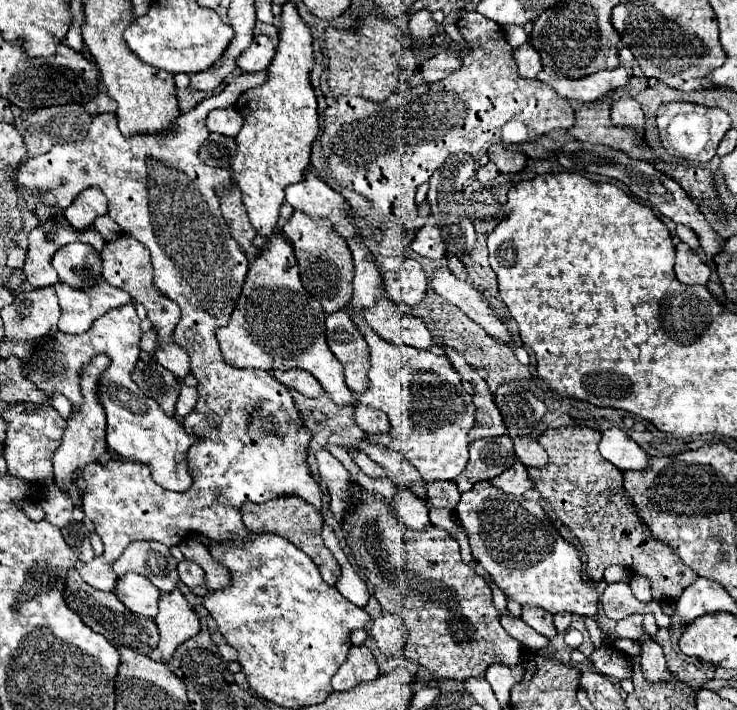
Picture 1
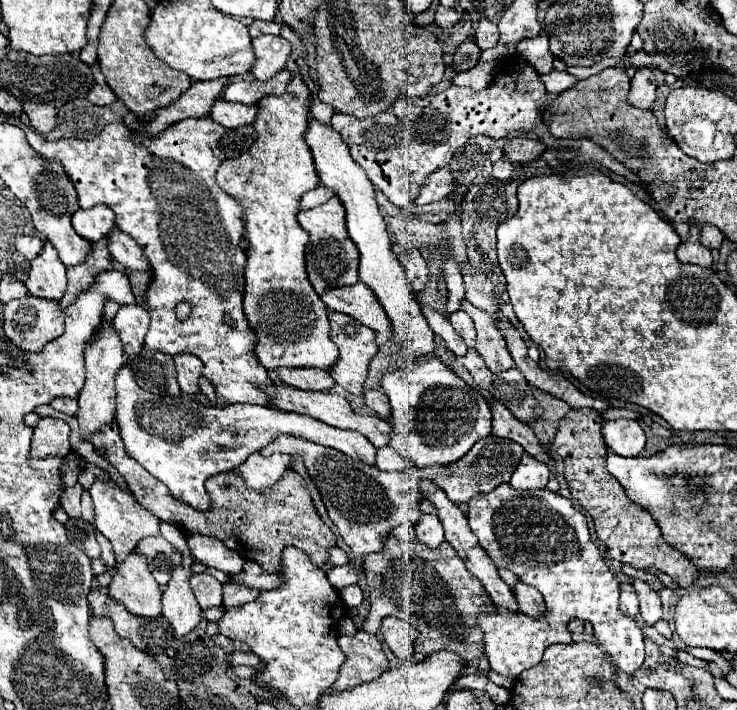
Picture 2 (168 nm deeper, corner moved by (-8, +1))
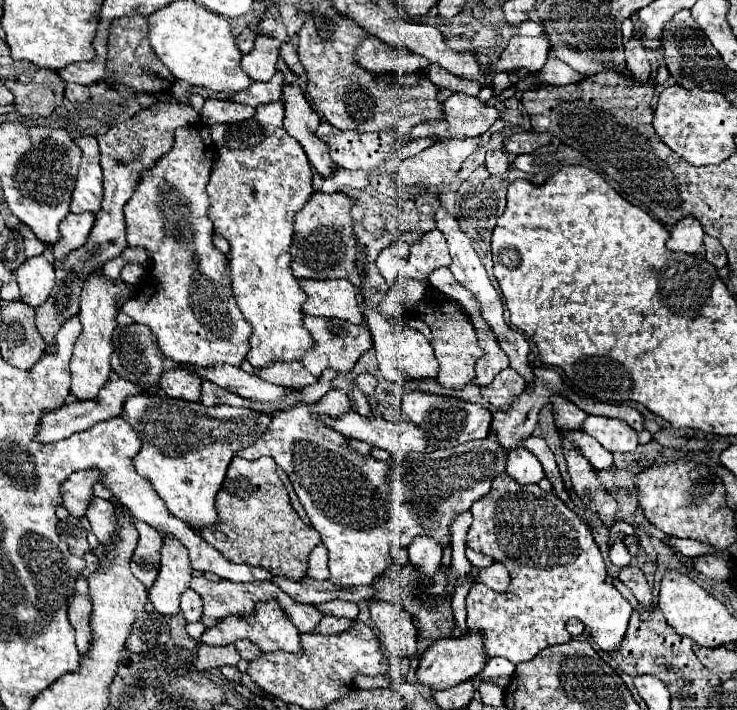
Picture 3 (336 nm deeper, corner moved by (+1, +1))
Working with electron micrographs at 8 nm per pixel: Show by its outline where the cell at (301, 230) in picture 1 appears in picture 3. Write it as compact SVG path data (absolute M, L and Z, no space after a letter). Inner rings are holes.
M314 192L308 204L296 214L296 226L290 244L290 268L296 278L350 278L350 274L356 270L358 260L358 242L354 236L356 222L352 218L352 206L354 200L342 192Z

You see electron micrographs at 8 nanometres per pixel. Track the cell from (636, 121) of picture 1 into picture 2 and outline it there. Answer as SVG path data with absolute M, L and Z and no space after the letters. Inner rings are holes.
M637 68L633 80L631 80L631 90L627 94L627 102L635 108L653 108L655 102L655 74L649 68Z

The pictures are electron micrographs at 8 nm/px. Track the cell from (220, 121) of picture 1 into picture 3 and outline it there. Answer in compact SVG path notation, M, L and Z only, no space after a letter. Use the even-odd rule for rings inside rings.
M206 100L202 120L206 124L232 124L254 116L254 108L230 100Z

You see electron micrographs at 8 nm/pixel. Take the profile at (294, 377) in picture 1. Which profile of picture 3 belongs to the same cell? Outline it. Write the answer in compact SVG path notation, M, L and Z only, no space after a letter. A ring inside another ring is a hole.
M274 362L274 364L258 370L258 376L266 382L294 388L294 390L316 384L316 380L318 380L300 362Z

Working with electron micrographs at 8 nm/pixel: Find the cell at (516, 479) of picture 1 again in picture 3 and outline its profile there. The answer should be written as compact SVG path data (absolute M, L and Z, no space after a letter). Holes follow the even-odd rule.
M518 446L514 450L508 452L506 458L506 470L508 474L518 482L518 484L536 484L544 478L544 470L542 464L538 462L538 458L526 450L524 446Z

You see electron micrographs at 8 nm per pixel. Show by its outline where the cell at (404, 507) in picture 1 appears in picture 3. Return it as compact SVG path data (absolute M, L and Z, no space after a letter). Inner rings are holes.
M418 536L410 544L410 564L414 568L418 566L418 572L422 572L426 578L434 578L442 560L442 548L440 544L430 536Z

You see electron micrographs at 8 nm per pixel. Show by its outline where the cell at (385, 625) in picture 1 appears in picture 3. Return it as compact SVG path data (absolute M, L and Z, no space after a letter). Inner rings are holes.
M382 600L368 602L372 622L382 634L382 646L394 656L416 654L416 628L412 616L402 604L390 604Z

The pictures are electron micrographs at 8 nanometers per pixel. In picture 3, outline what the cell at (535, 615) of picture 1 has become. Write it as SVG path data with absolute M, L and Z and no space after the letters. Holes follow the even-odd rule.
M494 562L492 566L478 570L476 582L486 584L488 588L492 588L496 592L506 592L506 588L510 584L510 576L508 576L508 570L502 562Z

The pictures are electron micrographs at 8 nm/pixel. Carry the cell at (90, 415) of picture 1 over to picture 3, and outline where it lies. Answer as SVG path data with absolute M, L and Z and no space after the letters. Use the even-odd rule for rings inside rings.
M102 270L90 272L88 282L84 282L82 294L80 294L80 312L78 318L82 322L82 334L78 336L74 344L74 356L70 362L72 372L72 394L78 400L92 400L98 390L106 384L110 378L110 354L112 354L112 332L116 328L114 316L120 312L118 298L130 300L132 294L124 282L112 282Z

